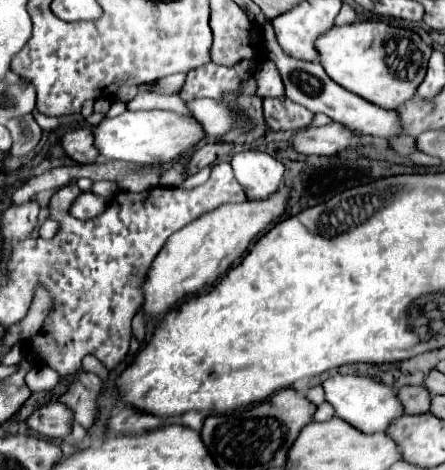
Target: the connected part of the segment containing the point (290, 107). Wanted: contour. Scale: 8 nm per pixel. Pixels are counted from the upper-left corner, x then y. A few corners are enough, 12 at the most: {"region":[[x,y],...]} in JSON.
{"region":[[286,97],[264,99],[272,133],[308,127],[314,113]]}

